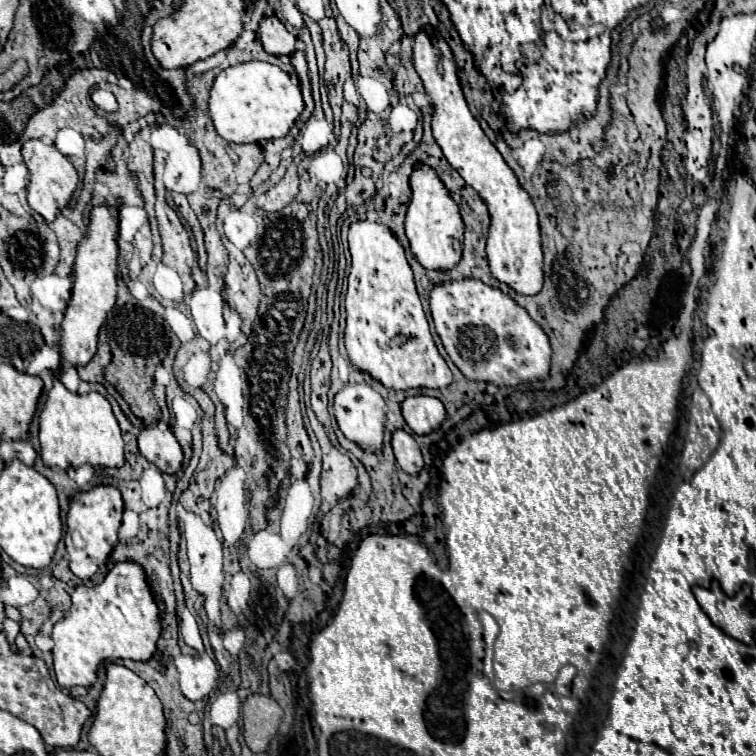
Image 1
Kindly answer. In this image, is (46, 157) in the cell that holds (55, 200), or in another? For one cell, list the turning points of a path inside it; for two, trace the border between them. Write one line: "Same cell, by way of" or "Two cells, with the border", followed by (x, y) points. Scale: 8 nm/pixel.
Same cell, by way of (51, 202)

